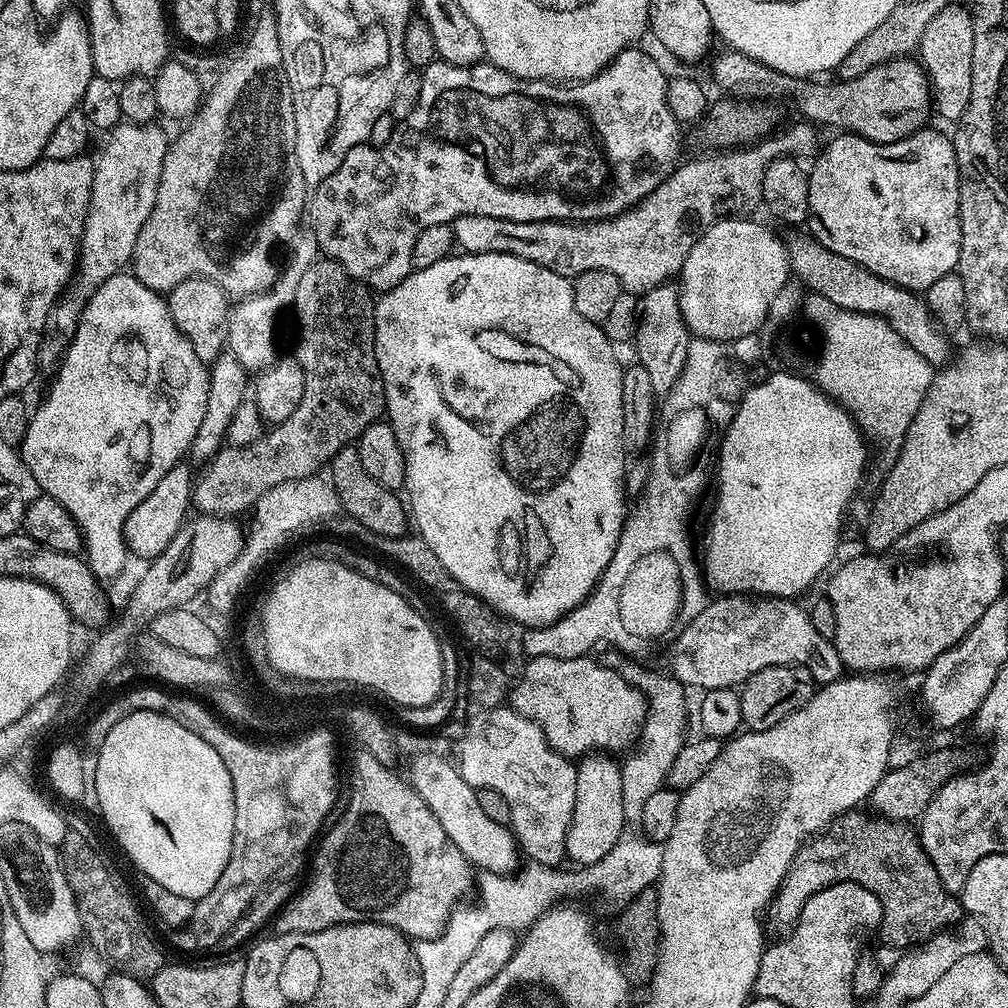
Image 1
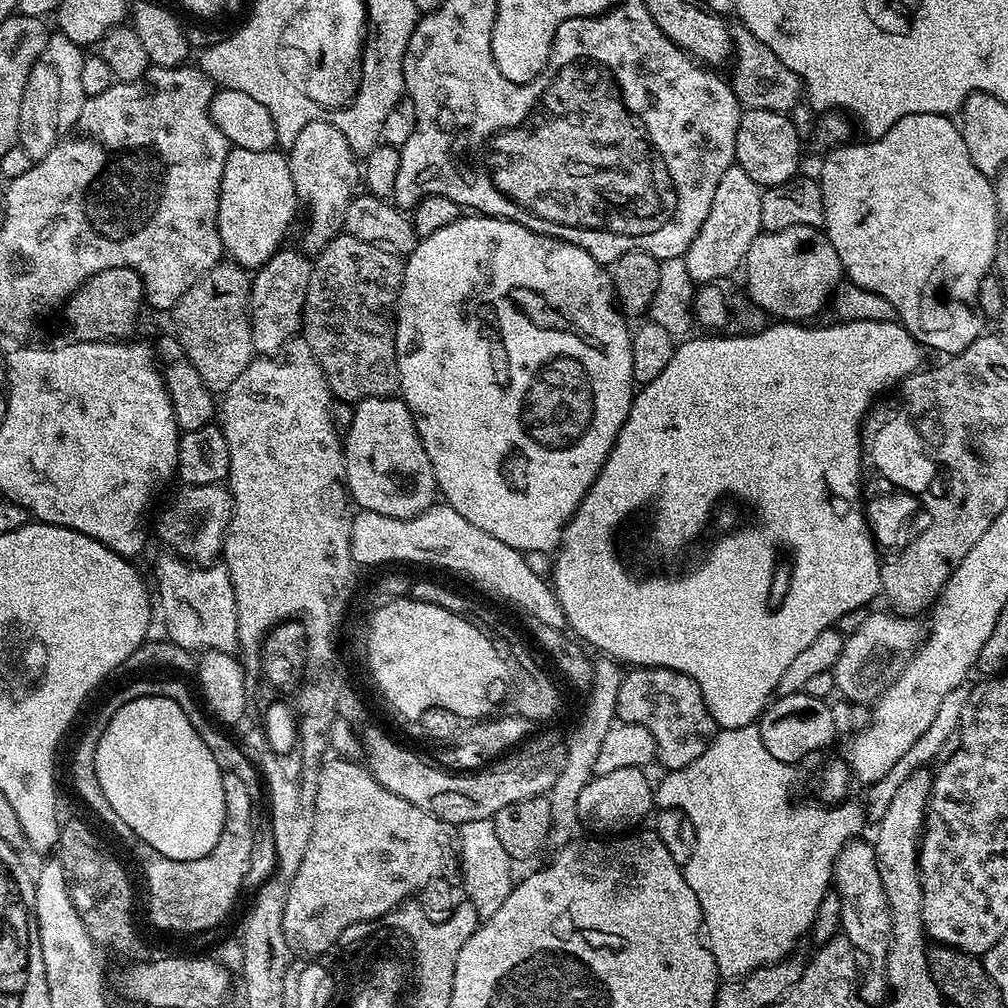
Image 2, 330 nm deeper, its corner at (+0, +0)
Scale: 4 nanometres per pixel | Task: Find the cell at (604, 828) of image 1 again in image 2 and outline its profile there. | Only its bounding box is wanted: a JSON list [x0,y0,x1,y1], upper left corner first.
[578,768,654,834]

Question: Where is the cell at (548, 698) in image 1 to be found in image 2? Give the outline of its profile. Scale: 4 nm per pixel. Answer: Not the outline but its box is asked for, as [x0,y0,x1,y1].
[616,667,718,770]

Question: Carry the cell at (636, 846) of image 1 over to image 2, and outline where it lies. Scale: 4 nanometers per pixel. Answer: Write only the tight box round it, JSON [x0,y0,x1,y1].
[458,820,514,918]

